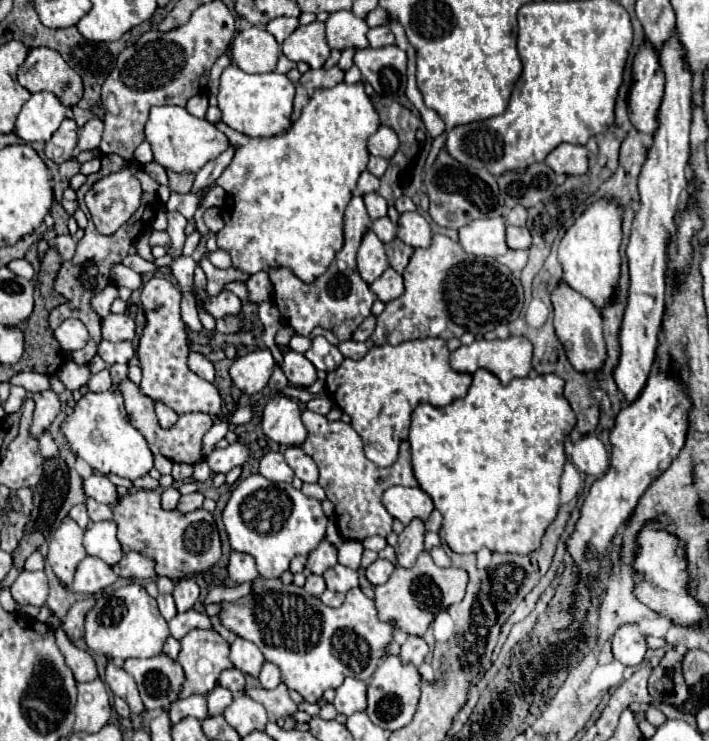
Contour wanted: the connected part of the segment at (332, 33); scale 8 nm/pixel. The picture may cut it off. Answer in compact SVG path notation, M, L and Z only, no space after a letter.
M352 11L330 13L326 21L326 41L330 49L366 49L368 47L368 25L358 19Z

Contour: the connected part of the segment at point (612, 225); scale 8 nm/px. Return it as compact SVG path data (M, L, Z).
M598 199L574 221L558 245L558 259L564 269L564 281L590 299L598 309L608 305L620 277L620 243L622 243L624 207L612 199Z

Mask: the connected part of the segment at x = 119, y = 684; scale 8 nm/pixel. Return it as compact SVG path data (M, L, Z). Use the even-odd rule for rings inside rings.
M110 661L106 667L106 679L104 681L108 683L108 687L114 695L122 697L128 703L128 707L134 715L140 715L144 711L144 703L140 703L140 695L136 691L134 679L122 667L116 667Z

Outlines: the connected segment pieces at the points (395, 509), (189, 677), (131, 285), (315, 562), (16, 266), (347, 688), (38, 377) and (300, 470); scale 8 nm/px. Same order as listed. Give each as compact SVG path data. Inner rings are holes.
M388 487L382 495L382 505L404 525L412 519L426 521L434 511L432 499L420 487Z
M192 629L190 633L186 633L182 639L182 649L180 649L180 655L178 655L178 663L182 665L184 669L184 683L180 687L180 695L178 699L184 699L188 695L194 695L194 693L200 693L200 695L206 695L210 693L216 683L218 683L218 675L232 667L232 661L230 661L230 645L212 629Z
M114 263L110 267L110 279L112 279L114 285L128 287L130 291L134 291L134 289L138 289L142 285L142 277L136 271L132 271L130 267L122 265L122 263Z
M323 539L316 548L316 551L312 551L308 555L308 565L306 567L314 575L322 575L328 567L334 567L337 563L337 549L326 539Z
M26 259L10 261L8 267L10 267L16 275L20 275L20 277L26 277L26 279L32 279L32 277L34 277L34 269L32 269L32 265L30 265Z
M354 677L344 679L344 683L336 689L334 707L346 717L356 711L366 711L366 683Z
M18 373L10 379L12 385L22 385L30 393L40 393L50 389L50 377L44 373Z
M288 447L284 451L284 457L286 457L286 463L294 469L296 477L300 477L304 483L316 483L318 481L316 463L300 447Z

